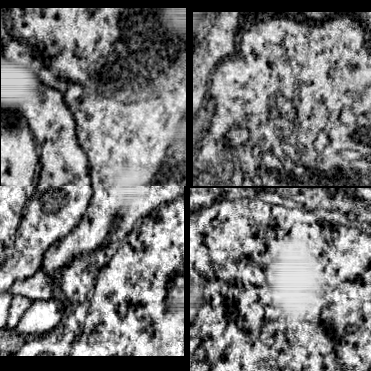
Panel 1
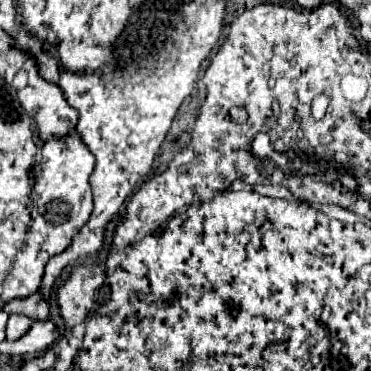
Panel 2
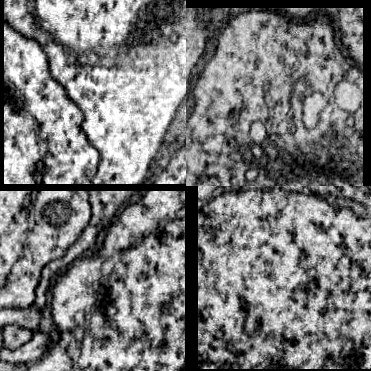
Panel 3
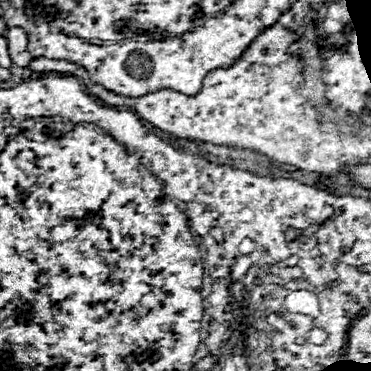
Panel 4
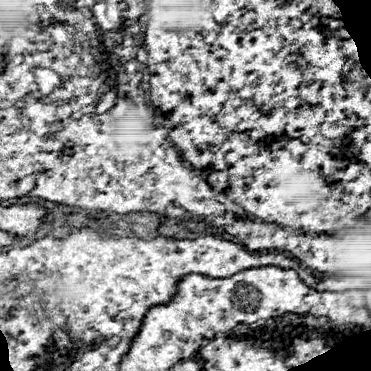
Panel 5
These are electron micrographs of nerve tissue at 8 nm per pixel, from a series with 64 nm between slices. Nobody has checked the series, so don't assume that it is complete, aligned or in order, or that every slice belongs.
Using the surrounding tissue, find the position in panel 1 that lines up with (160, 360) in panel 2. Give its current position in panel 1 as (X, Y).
(158, 345)

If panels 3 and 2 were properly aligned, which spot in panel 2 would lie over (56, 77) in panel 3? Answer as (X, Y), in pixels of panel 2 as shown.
(52, 79)

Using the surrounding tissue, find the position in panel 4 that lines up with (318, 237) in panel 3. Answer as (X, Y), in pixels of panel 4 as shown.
(160, 315)

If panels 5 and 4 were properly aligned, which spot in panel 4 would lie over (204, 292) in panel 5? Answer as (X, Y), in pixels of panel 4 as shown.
(183, 77)

